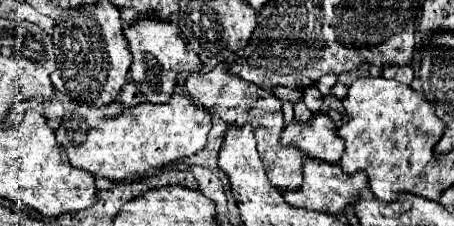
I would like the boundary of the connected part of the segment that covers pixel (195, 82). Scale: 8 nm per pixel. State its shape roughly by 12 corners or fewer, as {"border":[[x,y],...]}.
{"border":[[190,75],[186,89],[226,125],[250,123],[270,183],[302,185],[302,157],[280,145],[282,103],[228,75]]}

